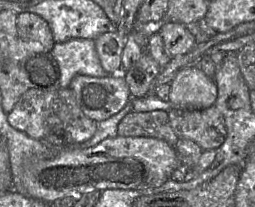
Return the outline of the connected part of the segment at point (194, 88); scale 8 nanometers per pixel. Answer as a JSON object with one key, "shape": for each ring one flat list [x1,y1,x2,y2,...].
{"shape":[[200,68,180,70,170,83,169,101,177,109,201,110,215,104,217,86]]}

